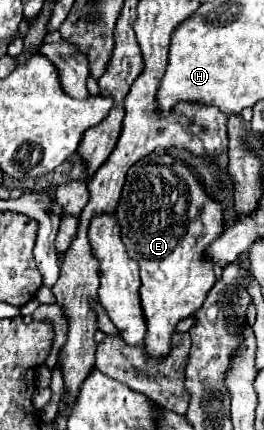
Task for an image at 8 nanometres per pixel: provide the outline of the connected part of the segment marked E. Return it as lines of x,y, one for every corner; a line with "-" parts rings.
151,152
149,156
141,158
129,168
115,216
121,226
121,240
129,256
139,263
141,279
139,293
143,314
147,320
145,350
153,358
167,356
175,324
187,316
193,316
197,308
201,308
207,292
215,284
213,262
207,256
207,248
225,232
223,208
211,194
205,192
203,184
195,178
195,174
189,170
185,162
175,160
171,154

